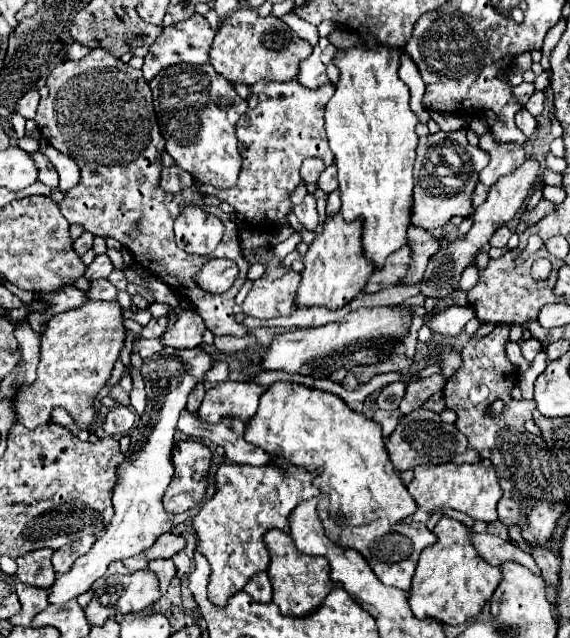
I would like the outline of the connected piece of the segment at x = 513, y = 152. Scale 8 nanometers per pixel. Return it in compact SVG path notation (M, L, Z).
M485 132L479 138L479 146L491 156L489 164L479 172L479 182L485 186L493 186L501 176L515 172L527 158L525 150L517 144L499 144L493 140L491 132Z

